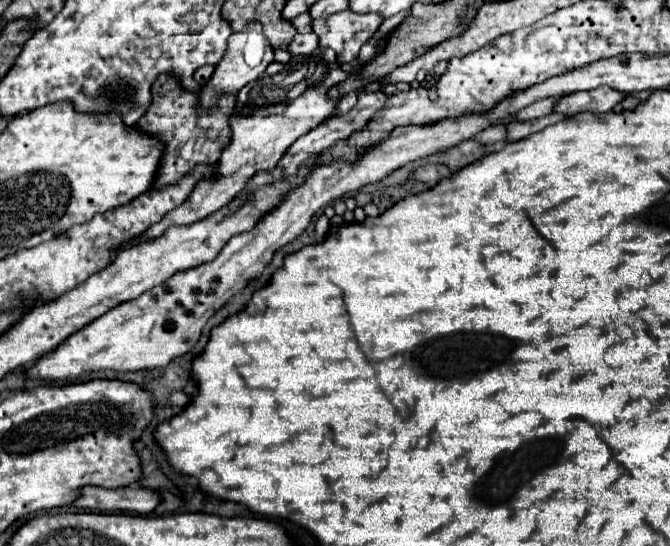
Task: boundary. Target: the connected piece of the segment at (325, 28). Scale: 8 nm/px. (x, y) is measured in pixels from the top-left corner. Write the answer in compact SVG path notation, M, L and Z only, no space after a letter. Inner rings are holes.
M342 10L334 16L314 20L312 30L320 38L320 48L334 48L340 62L352 62L380 24L380 14L356 14L352 10Z

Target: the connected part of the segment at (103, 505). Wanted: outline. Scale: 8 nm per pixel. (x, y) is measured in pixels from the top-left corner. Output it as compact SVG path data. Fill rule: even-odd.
M86 486L82 488L80 498L74 502L74 506L92 510L92 512L138 512L138 514L150 514L160 504L160 494L142 488L142 486L130 486L130 488L100 488L100 486Z

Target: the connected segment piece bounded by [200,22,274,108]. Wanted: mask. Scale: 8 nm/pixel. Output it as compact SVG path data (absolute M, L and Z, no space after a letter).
M250 22L248 27L242 32L234 32L228 38L228 48L224 58L218 62L216 72L208 80L208 84L202 90L200 106L202 108L212 108L218 100L220 92L238 92L242 86L246 86L250 80L258 78L270 62L274 62L274 50L268 44L260 66L250 68L244 59L244 47L247 42L248 33L251 30L263 33L263 26L260 22Z

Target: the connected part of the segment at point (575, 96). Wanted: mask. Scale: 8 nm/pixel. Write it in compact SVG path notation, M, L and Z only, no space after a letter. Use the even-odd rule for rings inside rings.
M598 86L594 90L580 91L563 96L554 107L554 111L559 112L564 110L563 114L569 117L577 114L577 112L584 112L584 110L594 112L594 114L602 114L602 112L610 112L624 98L626 98L626 94L620 92L620 90L616 90L616 88ZM571 100L586 100L586 102L574 102L573 105ZM558 105L567 105L568 111Z

